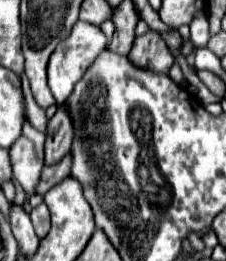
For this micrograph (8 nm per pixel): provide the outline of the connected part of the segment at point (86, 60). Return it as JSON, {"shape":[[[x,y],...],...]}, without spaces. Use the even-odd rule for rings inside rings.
{"shape":[[[77,22],[71,30],[71,34],[55,48],[55,52],[49,58],[49,66],[47,66],[47,76],[49,76],[49,88],[55,96],[57,106],[63,104],[69,94],[73,92],[73,86],[81,80],[81,74],[85,74],[85,70],[95,62],[97,54],[101,54],[101,50],[105,50],[109,44],[107,36],[103,34],[103,30],[99,26],[93,26],[89,22]]]}

